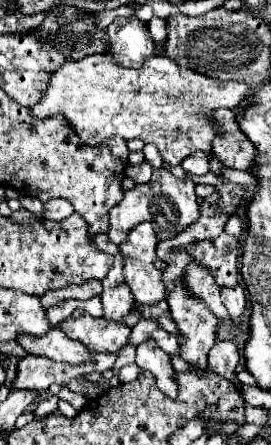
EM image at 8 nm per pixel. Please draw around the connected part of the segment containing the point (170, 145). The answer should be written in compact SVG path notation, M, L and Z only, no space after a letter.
M88 55L82 61L64 63L52 75L42 101L32 107L32 113L38 117L62 113L78 131L80 139L92 147L106 143L114 135L124 139L140 137L144 143L156 145L162 159L170 165L180 165L188 155L196 151L212 153L212 139L220 135L220 129L212 123L212 113L220 107L236 109L248 95L254 95L254 87L240 81L216 81L188 67L180 67L170 57L152 57L146 61L148 63L144 63L142 69L120 67L118 63L114 63L112 55Z

